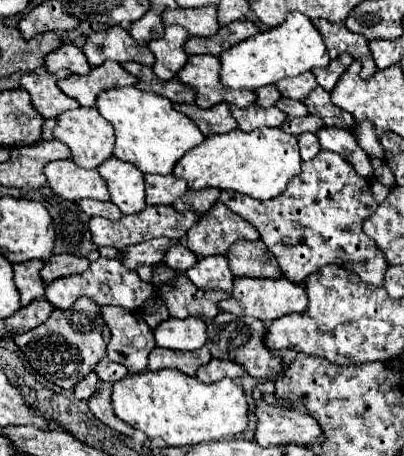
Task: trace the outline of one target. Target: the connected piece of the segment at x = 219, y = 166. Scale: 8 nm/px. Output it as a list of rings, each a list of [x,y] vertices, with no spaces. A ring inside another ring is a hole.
[[[276,127],[244,133],[234,129],[224,135],[210,135],[200,147],[186,153],[174,167],[174,177],[184,179],[192,189],[234,189],[254,199],[274,199],[284,193],[290,179],[300,175],[298,139]]]

